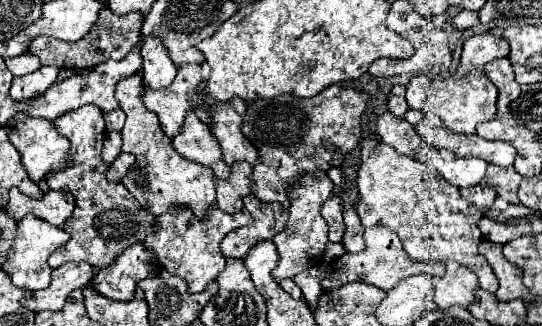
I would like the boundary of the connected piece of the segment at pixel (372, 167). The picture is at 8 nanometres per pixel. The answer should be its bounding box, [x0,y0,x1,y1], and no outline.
[357,138,495,292]

